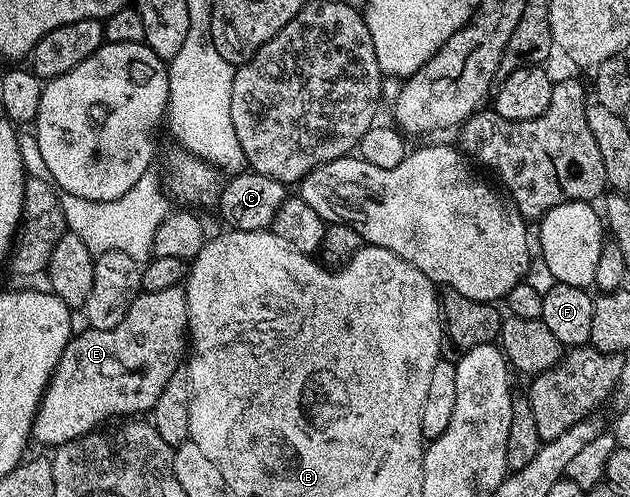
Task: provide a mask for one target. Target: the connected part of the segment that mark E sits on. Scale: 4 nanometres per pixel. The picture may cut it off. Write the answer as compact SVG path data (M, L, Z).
M174 286L161 292L140 293L117 328L83 328L80 334L78 331L67 341L65 352L61 352L61 360L57 360L57 368L45 388L43 399L39 401L39 411L35 413L31 425L31 438L43 446L58 448L75 438L83 438L86 434L98 431L106 418L123 420L128 416L146 415L157 404L174 370L184 361L188 346L186 289Z

